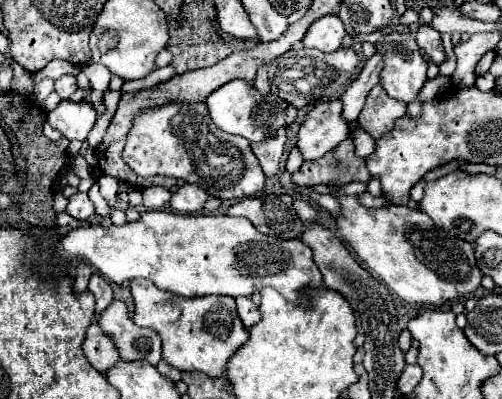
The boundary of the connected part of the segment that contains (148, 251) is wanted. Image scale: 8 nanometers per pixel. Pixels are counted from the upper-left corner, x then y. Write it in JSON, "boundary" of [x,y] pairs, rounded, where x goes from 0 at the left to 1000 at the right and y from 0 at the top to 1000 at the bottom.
{"boundary":[[[291,529],[271,559],[251,559],[243,569],[219,564],[179,564],[155,569],[124,594],[108,624],[124,654],[143,644],[171,649],[183,669],[191,669],[207,694],[223,709],[243,714],[247,704],[263,704],[271,694],[307,704],[323,729],[343,729],[363,744],[406,744],[406,739],[454,739],[454,744],[498,744],[506,729],[522,719],[546,719],[566,749],[594,764],[610,744],[610,729],[641,724],[641,689],[622,654],[622,629],[594,599],[554,599],[518,584],[494,549],[486,544],[454,544],[454,539],[359,539],[343,529]]]}

